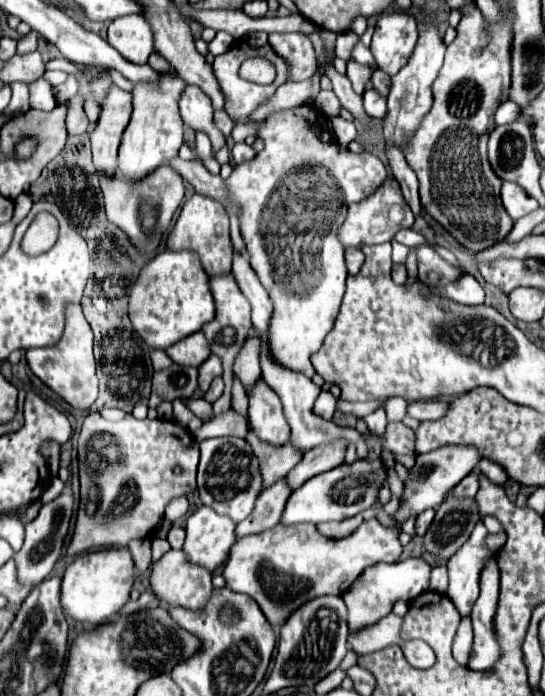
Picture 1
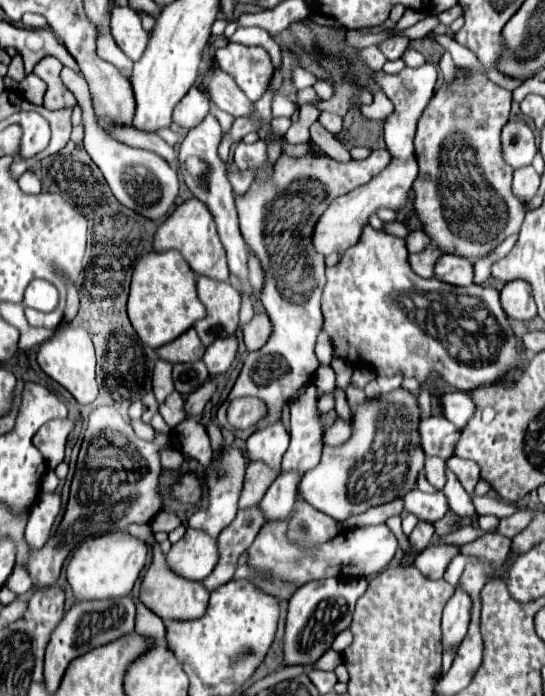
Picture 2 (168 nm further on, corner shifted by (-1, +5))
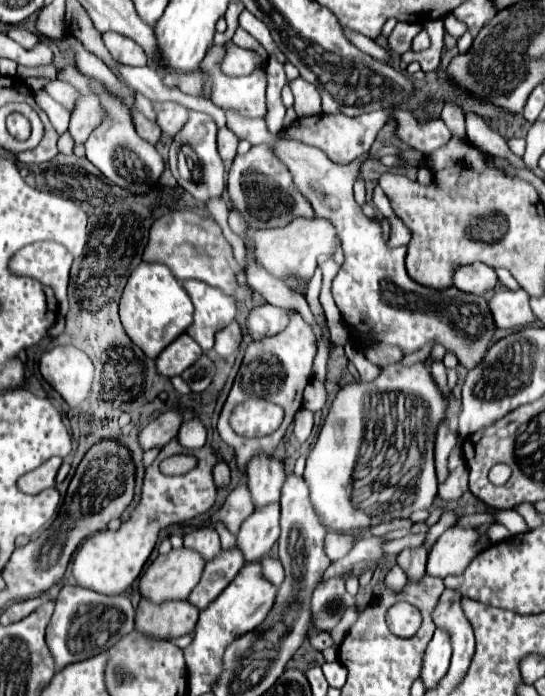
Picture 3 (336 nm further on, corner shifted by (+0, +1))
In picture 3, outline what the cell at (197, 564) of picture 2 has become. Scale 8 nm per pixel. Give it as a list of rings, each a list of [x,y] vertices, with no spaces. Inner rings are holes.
[[[190,547],[172,549],[168,555],[158,555],[140,579],[140,593],[142,597],[148,597],[154,603],[162,603],[166,599],[186,599],[194,585],[198,585],[204,565],[206,563],[202,561],[202,555],[198,555]]]

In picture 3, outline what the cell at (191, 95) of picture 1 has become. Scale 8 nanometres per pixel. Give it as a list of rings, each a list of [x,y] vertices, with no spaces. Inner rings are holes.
[[[174,101],[154,103],[154,111],[156,111],[156,121],[160,129],[170,137],[174,137],[186,125],[188,111],[184,111],[180,103],[174,103]]]

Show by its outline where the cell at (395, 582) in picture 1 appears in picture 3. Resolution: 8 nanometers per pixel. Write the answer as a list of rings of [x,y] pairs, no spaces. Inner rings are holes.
[[[452,527],[452,529],[446,529],[438,541],[434,543],[434,547],[430,549],[428,553],[428,567],[426,567],[426,573],[432,575],[432,577],[448,577],[448,575],[456,575],[456,573],[462,573],[464,567],[484,549],[482,541],[486,539],[486,535],[478,535],[476,529],[460,529],[460,527]]]

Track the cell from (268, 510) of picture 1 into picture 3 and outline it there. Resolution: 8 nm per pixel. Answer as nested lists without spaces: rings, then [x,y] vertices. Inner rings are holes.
[[[238,545],[230,549],[222,549],[214,559],[210,559],[204,567],[200,583],[192,589],[188,601],[194,603],[198,609],[206,609],[210,601],[214,601],[228,583],[238,575],[238,571],[244,567],[244,555],[238,549]]]

